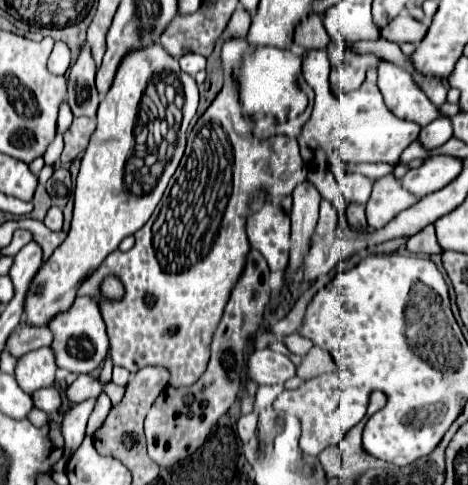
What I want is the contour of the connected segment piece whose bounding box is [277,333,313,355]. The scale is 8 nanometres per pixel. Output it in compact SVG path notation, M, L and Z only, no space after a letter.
M293 333L285 338L277 338L277 341L282 341L293 354L306 355L313 346L313 342L309 339L301 337Z

